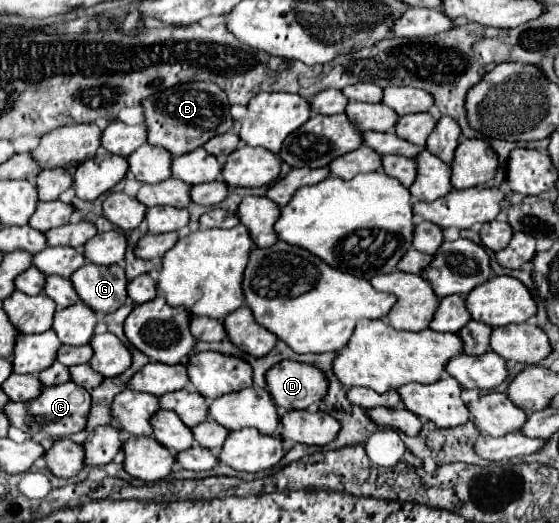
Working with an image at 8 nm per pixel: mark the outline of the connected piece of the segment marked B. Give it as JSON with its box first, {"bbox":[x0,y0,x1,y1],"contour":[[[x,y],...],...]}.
{"bbox":[144,83,232,155],"contour":[[[182,83],[144,99],[144,115],[148,127],[148,143],[168,149],[172,155],[184,155],[202,147],[208,139],[232,129],[230,103],[216,83]]]}

